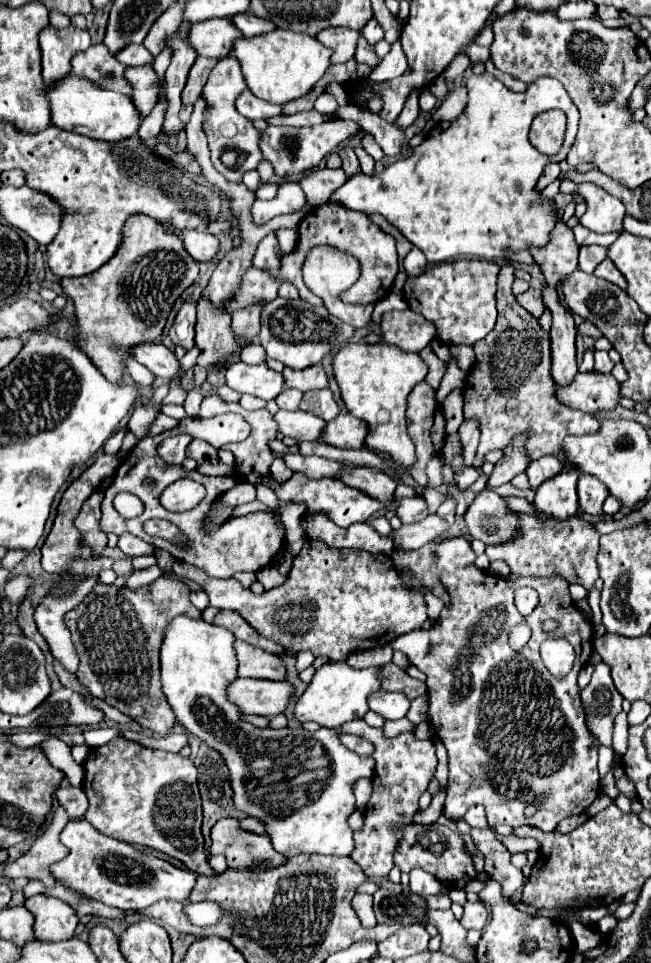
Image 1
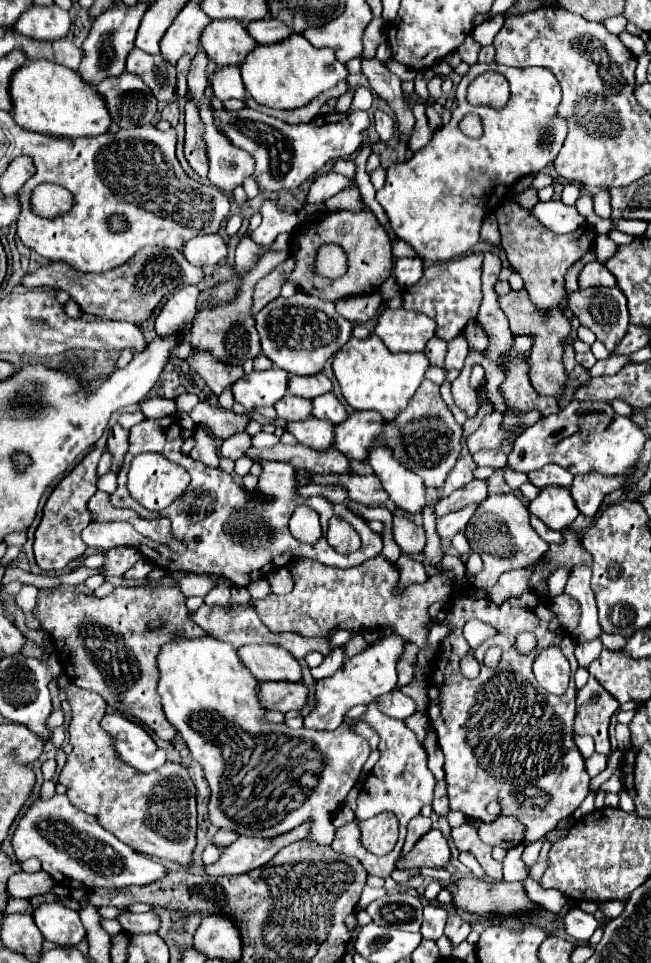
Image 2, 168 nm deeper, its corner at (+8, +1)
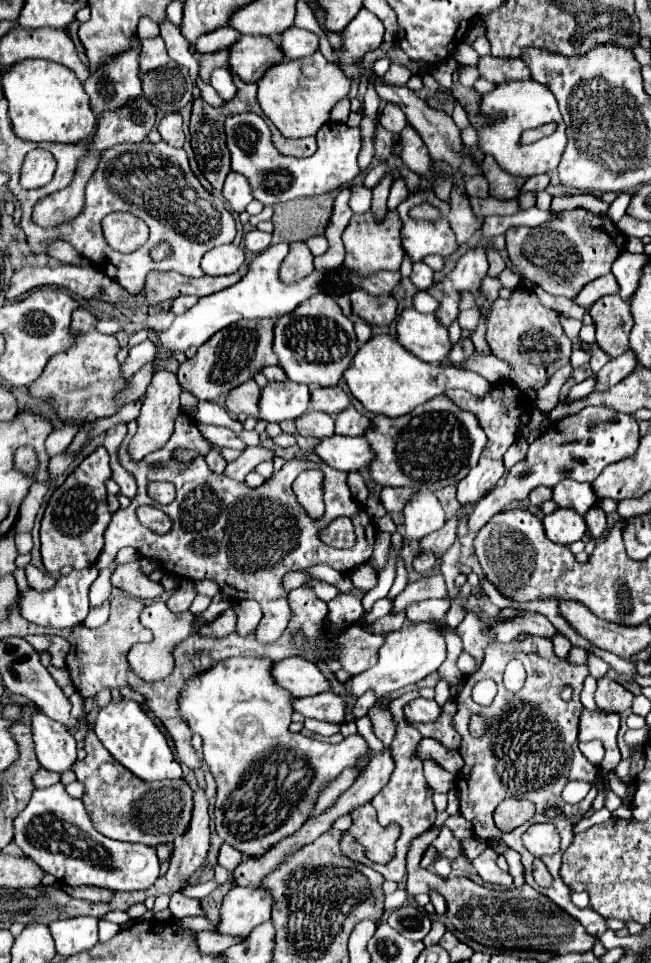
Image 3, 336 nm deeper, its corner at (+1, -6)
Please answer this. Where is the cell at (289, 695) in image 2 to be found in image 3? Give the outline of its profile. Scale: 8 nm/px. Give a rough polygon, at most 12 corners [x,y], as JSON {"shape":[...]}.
{"shape":[[344,695],[294,699],[304,717],[342,725]]}

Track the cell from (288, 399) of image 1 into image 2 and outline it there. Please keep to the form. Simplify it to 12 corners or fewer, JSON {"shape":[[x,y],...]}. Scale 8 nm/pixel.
{"shape":[[287,394],[275,404],[287,422],[311,414],[311,400]]}

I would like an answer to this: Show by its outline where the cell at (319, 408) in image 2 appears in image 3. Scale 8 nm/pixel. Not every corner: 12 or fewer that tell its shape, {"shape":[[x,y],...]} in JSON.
{"shape":[[354,407],[336,415],[338,435],[364,435],[370,419]]}

